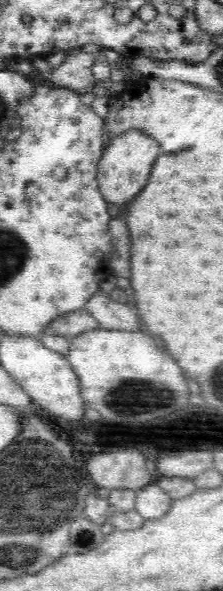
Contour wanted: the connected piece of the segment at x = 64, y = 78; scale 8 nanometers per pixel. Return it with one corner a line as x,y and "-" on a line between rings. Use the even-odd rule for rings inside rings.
71,50
72,61
65,61
55,71
50,72
47,83
57,90
71,90
75,93
80,89
93,89
98,84
92,70
98,55
95,52
91,60
87,55
85,58
79,51

